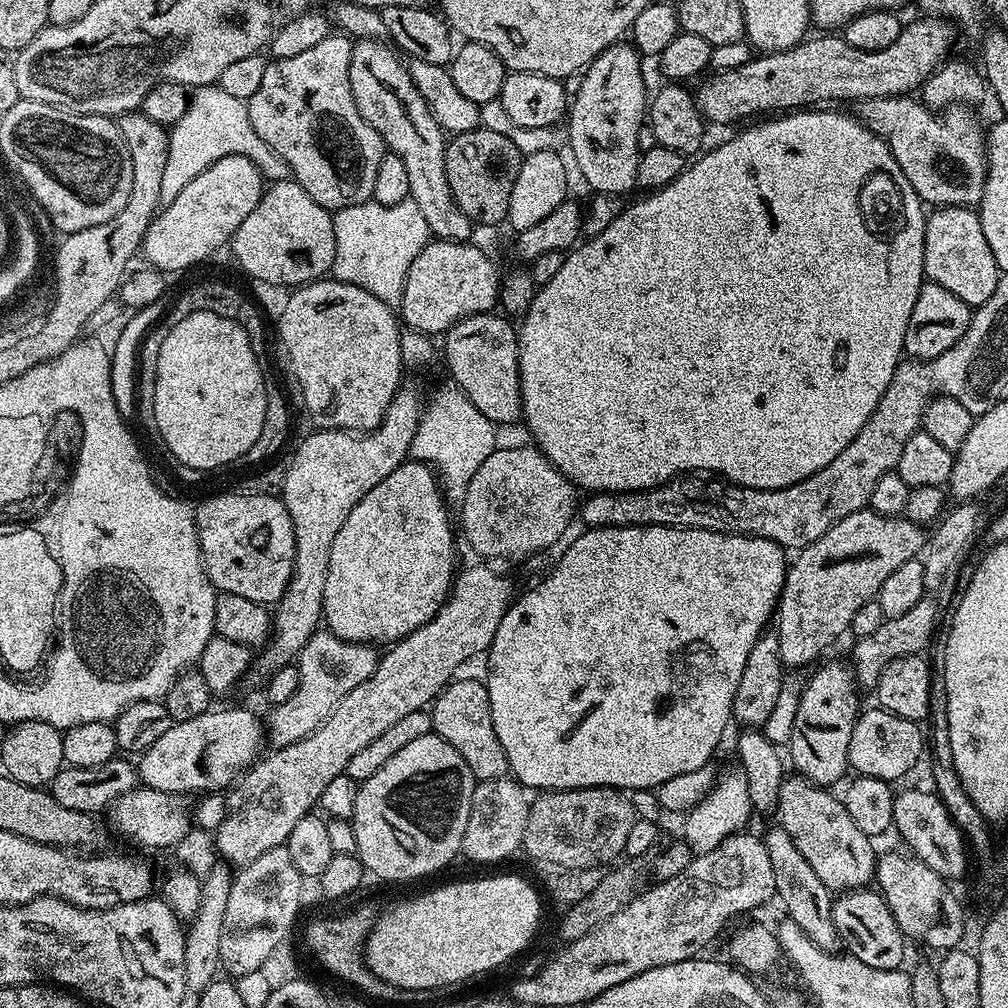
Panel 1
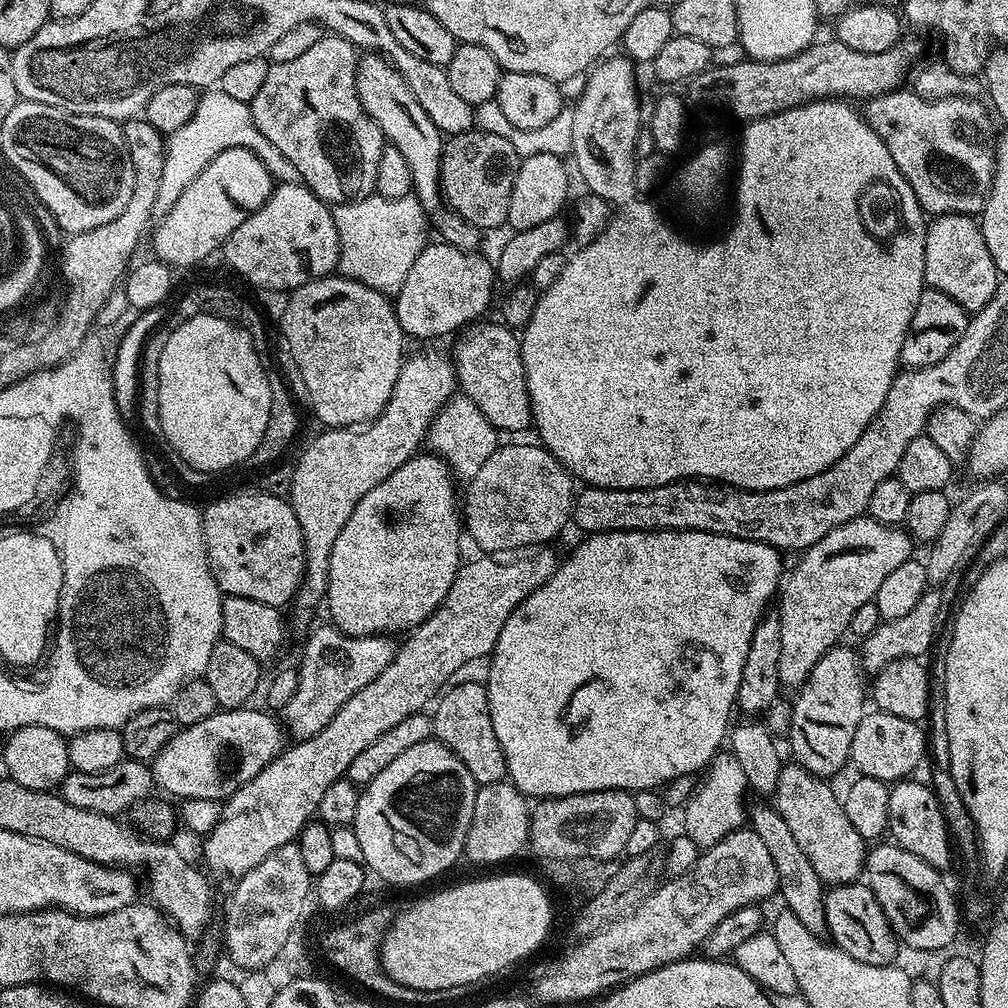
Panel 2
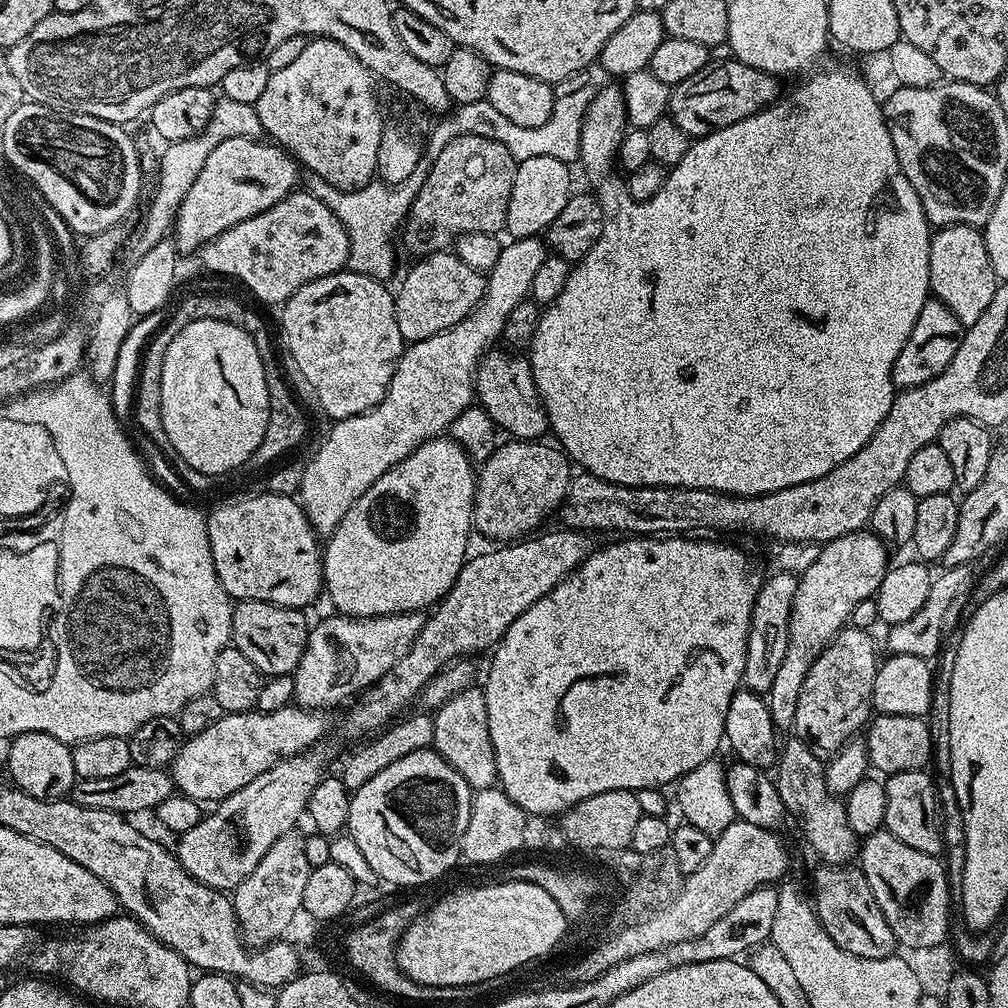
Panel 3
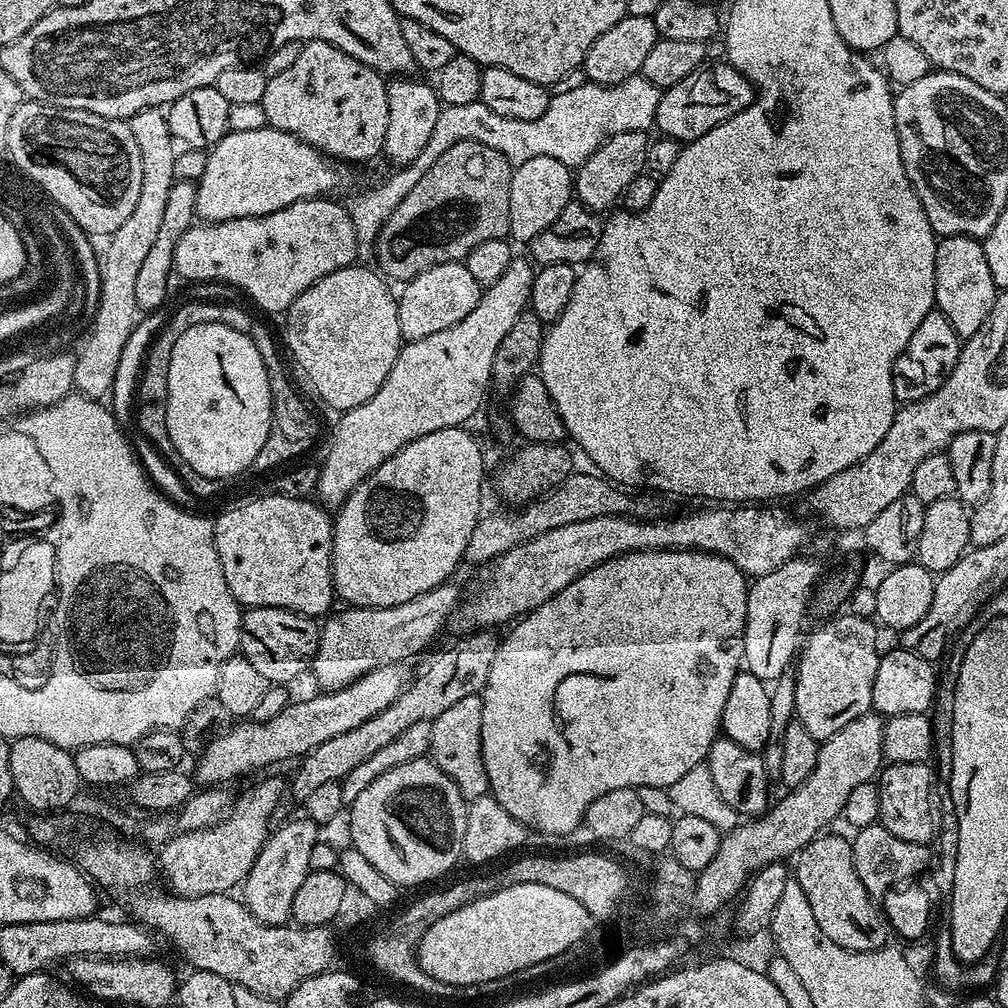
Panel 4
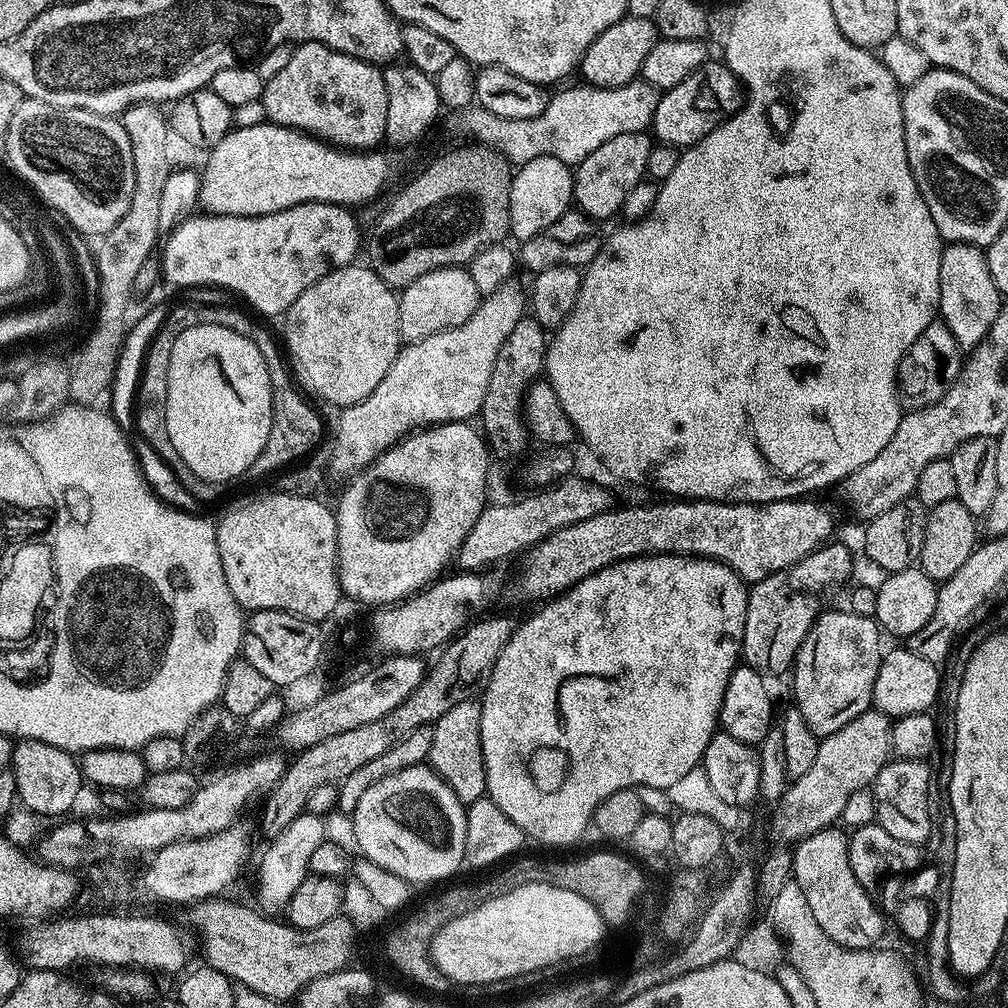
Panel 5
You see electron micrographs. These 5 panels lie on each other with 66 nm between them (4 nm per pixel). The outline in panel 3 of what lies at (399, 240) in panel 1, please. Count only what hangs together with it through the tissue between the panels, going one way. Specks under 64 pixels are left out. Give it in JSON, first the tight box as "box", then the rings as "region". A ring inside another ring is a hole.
{"box":[342,170,427,282],"region":[[[414,170],[414,174],[406,178],[406,182],[397,184],[373,182],[364,188],[343,193],[342,219],[348,235],[347,267],[351,271],[373,276],[381,282],[389,279],[387,276],[396,268],[398,233],[404,221],[408,219],[408,210],[412,207],[418,190],[422,190],[422,182],[426,182],[427,177],[427,174],[422,174],[422,170]]]}

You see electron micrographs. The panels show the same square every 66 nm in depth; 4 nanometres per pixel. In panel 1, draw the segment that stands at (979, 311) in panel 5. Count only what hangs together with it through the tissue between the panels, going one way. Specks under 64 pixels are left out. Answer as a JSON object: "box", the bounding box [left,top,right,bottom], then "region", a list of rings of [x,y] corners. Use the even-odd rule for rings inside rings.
{"box":[924,206,1001,310],"region":[[[940,206],[927,213],[924,222],[924,275],[931,283],[950,290],[975,310],[994,294],[1001,278],[999,266],[994,262],[990,242],[982,234],[979,211],[972,208]]]}

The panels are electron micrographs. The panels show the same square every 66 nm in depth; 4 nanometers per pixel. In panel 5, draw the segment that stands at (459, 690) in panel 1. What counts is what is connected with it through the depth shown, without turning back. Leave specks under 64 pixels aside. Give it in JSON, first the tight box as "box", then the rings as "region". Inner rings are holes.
{"box":[427,700,486,806],"region":[[[476,700],[458,702],[451,710],[446,710],[442,718],[438,718],[432,725],[434,742],[430,745],[427,763],[444,780],[460,799],[461,804],[467,806],[475,800],[483,800],[486,796],[486,772],[482,758],[482,744],[480,742],[480,705]]]}

